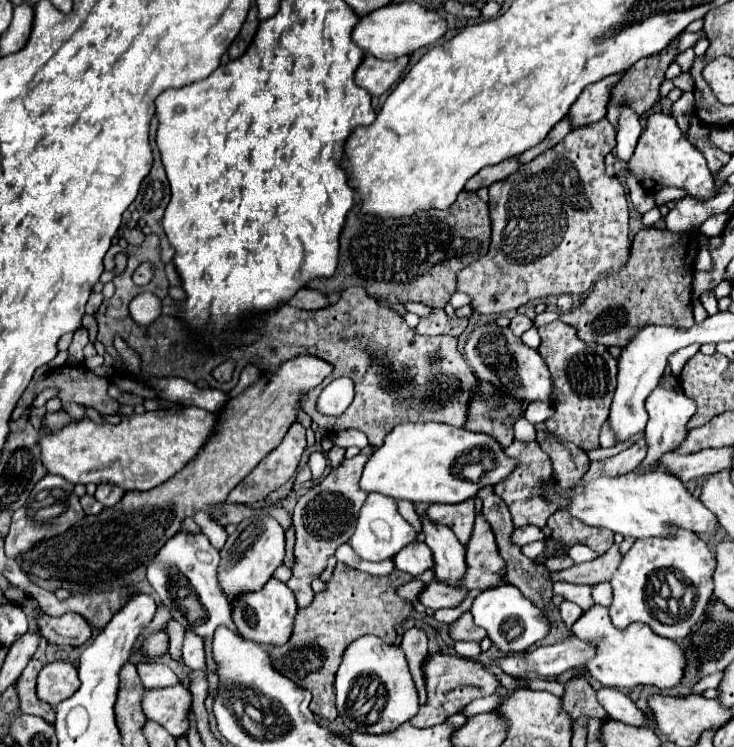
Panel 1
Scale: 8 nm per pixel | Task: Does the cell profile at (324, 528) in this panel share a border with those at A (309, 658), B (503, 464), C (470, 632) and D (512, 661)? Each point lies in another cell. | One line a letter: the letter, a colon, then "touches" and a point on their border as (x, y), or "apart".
A: touches (308, 604)
B: touches (360, 478)
C: apart
D: apart

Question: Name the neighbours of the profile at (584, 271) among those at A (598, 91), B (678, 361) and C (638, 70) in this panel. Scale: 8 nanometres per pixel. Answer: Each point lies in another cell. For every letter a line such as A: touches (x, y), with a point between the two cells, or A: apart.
A: touches (589, 123)
B: apart
C: touches (610, 123)

